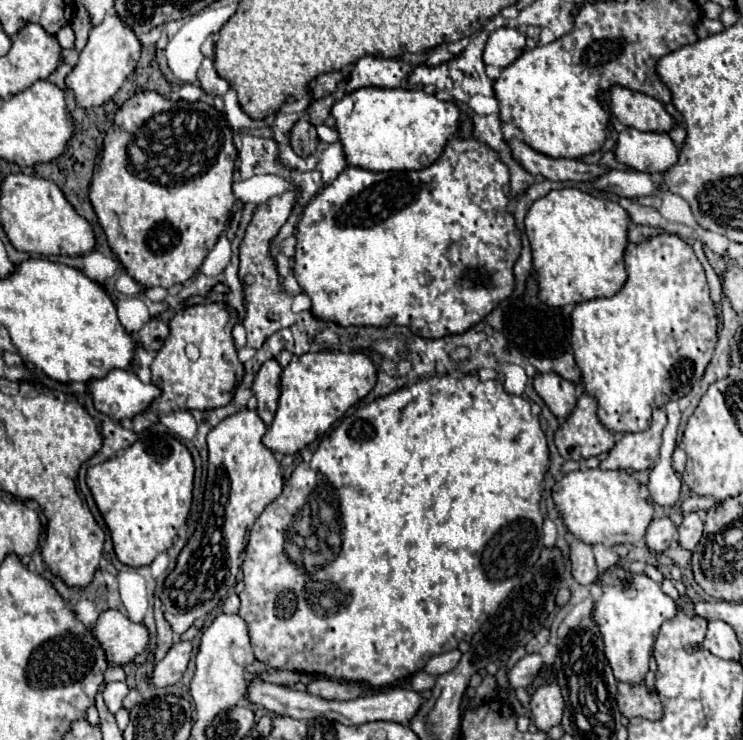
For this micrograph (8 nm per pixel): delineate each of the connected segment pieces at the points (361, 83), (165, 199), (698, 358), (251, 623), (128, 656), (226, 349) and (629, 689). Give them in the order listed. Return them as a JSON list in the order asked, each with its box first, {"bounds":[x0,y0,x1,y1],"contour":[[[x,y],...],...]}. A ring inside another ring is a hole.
[{"bounds":[346,56,410,92],"contour":[[[364,56],[360,58],[348,74],[346,92],[354,92],[358,88],[398,88],[406,74],[410,72],[408,64],[400,64],[398,60],[382,60]]]},{"bounds":[90,90,238,288],"contour":[[[156,90],[138,92],[130,100],[126,100],[122,104],[122,108],[116,112],[114,126],[116,126],[116,130],[112,134],[106,134],[106,138],[104,138],[102,162],[94,170],[94,178],[92,178],[92,184],[90,184],[90,202],[92,202],[94,212],[96,212],[100,224],[104,228],[104,232],[106,232],[108,244],[110,244],[112,252],[118,256],[120,264],[126,268],[126,272],[138,284],[142,284],[144,288],[152,288],[152,286],[170,288],[174,284],[184,284],[186,280],[190,280],[200,270],[204,258],[214,248],[216,240],[220,238],[220,234],[224,234],[224,230],[228,228],[228,222],[230,222],[230,210],[232,210],[232,206],[236,202],[236,198],[232,194],[232,184],[234,184],[236,160],[238,160],[238,152],[236,152],[236,144],[234,144],[234,134],[232,134],[226,118],[212,106],[212,102],[208,102],[208,100],[198,100],[198,102],[178,100],[178,102],[174,102],[174,100],[162,96]]]},{"bounds":[572,232,718,432],"contour":[[[660,232],[658,236],[640,242],[640,244],[628,244],[626,248],[626,256],[624,256],[624,264],[626,264],[626,272],[628,272],[628,280],[624,284],[624,288],[614,294],[612,298],[596,298],[596,300],[588,300],[576,306],[576,310],[572,312],[572,352],[576,358],[578,368],[582,370],[582,384],[584,390],[588,394],[592,394],[598,400],[598,416],[600,422],[612,430],[612,432],[642,432],[644,428],[648,428],[650,418],[652,418],[652,410],[654,408],[664,408],[664,404],[668,400],[680,400],[684,396],[690,394],[692,386],[704,376],[714,350],[716,350],[716,342],[718,342],[718,314],[716,314],[716,306],[710,298],[710,288],[706,282],[706,274],[704,268],[700,264],[700,260],[694,256],[692,246],[688,246],[682,238],[668,234],[668,232]]]},{"bounds":[240,374,550,688],"contour":[[[444,374],[412,382],[388,396],[374,400],[372,404],[358,408],[352,416],[346,416],[314,452],[308,464],[314,476],[292,476],[292,480],[298,482],[296,486],[306,490],[290,490],[290,482],[286,482],[280,498],[266,506],[262,516],[250,528],[246,560],[242,564],[244,592],[240,594],[240,614],[248,624],[254,656],[268,668],[296,670],[384,688],[420,672],[432,656],[458,648],[458,642],[464,638],[470,642],[488,616],[496,612],[500,602],[536,564],[542,550],[544,514],[540,512],[540,500],[544,474],[550,466],[550,452],[540,420],[530,408],[528,398],[508,394],[500,380],[480,380],[476,374],[464,374],[462,378],[454,380]]]},{"bounds":[92,610,150,664],"contour":[[[106,610],[92,626],[92,632],[104,644],[106,656],[112,664],[130,664],[138,654],[146,652],[150,632],[144,624],[132,622],[118,610]]]},{"bounds":[150,302,244,416],"contour":[[[216,302],[190,306],[170,320],[170,334],[150,366],[152,382],[162,388],[160,398],[150,404],[150,412],[164,416],[174,410],[210,410],[232,402],[234,390],[244,378],[244,366],[238,360],[232,338],[236,320],[238,316],[230,306]],[[188,342],[196,344],[200,350],[200,358],[196,362],[184,354]]]},{"bounds":[618,684,664,720],"contour":[[[618,684],[618,710],[626,718],[646,718],[646,720],[662,720],[664,706],[660,704],[660,698],[656,694],[650,694],[646,686],[628,686]]]}]

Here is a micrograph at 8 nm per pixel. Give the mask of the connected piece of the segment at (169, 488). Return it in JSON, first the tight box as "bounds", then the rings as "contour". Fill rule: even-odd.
{"bounds":[86,434,194,568],"contour":[[[154,434],[148,438],[138,440],[120,456],[114,456],[98,466],[88,468],[86,484],[98,504],[104,522],[108,524],[114,540],[116,556],[122,564],[140,568],[152,564],[152,560],[160,554],[170,550],[178,528],[186,522],[190,504],[192,504],[192,486],[194,486],[194,462],[188,448],[176,440],[172,434]]]}

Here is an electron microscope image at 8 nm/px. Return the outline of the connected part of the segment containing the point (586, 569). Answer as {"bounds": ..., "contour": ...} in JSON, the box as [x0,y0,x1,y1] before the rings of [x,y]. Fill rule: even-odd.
{"bounds":[568,536,598,584],"contour":[[[568,536],[570,540],[570,562],[572,562],[572,576],[580,582],[580,584],[592,584],[598,576],[596,570],[596,562],[594,562],[594,554],[592,554],[592,546],[574,540],[574,536]]]}

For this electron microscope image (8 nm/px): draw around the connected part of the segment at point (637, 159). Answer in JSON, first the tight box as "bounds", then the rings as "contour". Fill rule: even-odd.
{"bounds":[616,128,678,174],"contour":[[[626,128],[618,134],[616,160],[650,174],[662,174],[678,162],[678,148],[668,134]]]}

